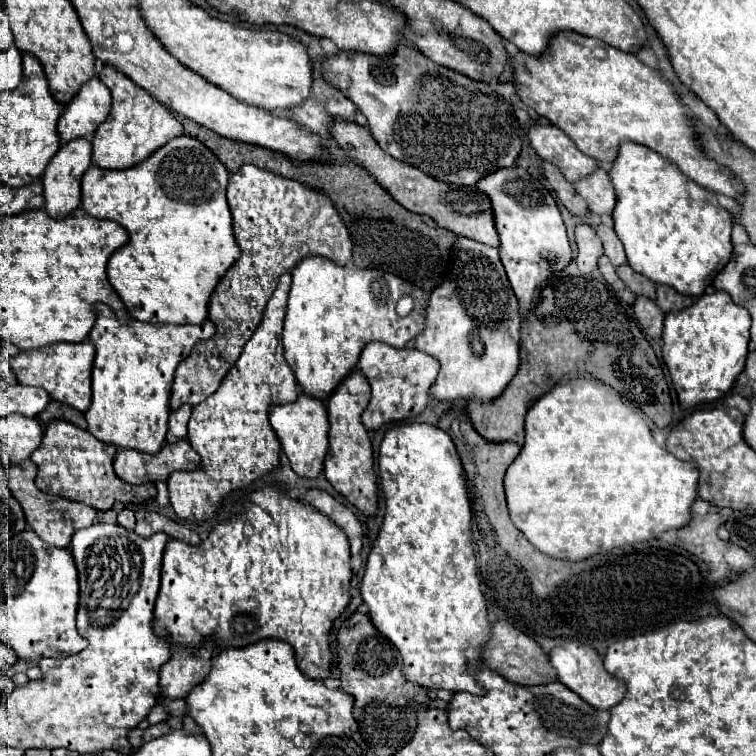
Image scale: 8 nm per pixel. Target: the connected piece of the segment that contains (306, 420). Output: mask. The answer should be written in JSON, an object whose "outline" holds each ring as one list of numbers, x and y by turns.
{"outline":[[299,396,293,404,281,404,273,406,269,414,271,426,281,440,283,452,287,454,291,468,303,476,303,478,317,478,323,472,323,460,327,454,327,432,329,432,329,420,327,420,327,408,325,402,309,396]]}

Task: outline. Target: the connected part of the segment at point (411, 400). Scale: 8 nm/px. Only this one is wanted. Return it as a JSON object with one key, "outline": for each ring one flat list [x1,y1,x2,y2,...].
{"outline":[[371,342,361,352,357,368,365,374,371,386,371,400,361,416,361,422,367,430,379,430,387,422,407,420,411,416,421,414,427,408,429,388,437,378,439,362,433,356,427,356,415,348,397,350,383,342]]}

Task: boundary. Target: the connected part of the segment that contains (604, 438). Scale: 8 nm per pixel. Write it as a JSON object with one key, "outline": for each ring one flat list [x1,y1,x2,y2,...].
{"outline":[[561,380,553,390,543,394,527,412,525,420,525,444,519,452,519,456,513,460,513,464,507,468,505,474,505,496,507,496,507,508,511,522,525,534,525,538,543,554,553,556,553,558,563,558,563,560,583,560,593,554,599,554,603,550,611,550,623,544,635,544,635,542,645,542,651,540,665,530,673,528,683,528,691,520,691,504,697,498,697,480,699,480,699,470,693,462,683,462,669,454,665,448,661,448,653,436,649,426,643,420,643,414,639,412,637,406,633,406,627,398,623,398,617,390,603,382,575,382,571,380]]}

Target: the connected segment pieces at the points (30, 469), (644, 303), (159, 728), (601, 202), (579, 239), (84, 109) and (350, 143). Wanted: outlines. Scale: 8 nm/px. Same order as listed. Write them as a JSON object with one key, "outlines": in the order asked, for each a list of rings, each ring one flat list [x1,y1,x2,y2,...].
{"outlines":[[[23,460,17,466,9,468,9,488,13,492,13,496,19,500,27,524,41,536,41,540,45,540,51,546,59,546,59,548,67,548,71,542,71,536,81,530,91,526,97,520,97,510,81,504,81,502,71,502,63,496,51,496,51,494,43,494,35,482,33,482,33,472,37,472,37,464,33,460]],[[637,296,633,310,635,310,635,316,637,316,639,324,643,326,645,334,649,334,651,338,661,338,665,314,659,310,659,306,645,296]],[[161,722,161,724,149,726,149,728,145,730,145,734,143,734,143,740,145,740,145,742,149,742,149,740,153,740,153,738,159,738,159,736,163,736,163,734,169,734,169,732,171,732,169,724]],[[597,168,589,176,575,182,577,194,587,202,593,214,611,214,615,208,615,190,611,188,609,174,603,168]],[[579,224,575,228,575,242,577,242,577,266,583,276,589,276,597,268,597,260,603,254,603,244,595,230,589,224]],[[91,78,77,96,67,104,65,112,57,122,57,132,63,142,75,138,89,138,99,124,109,116,111,92,101,84,101,80]],[[333,118,331,138,337,142,339,148,343,148,347,152,347,156,351,160,361,164,409,212,427,214,441,228,447,228,447,230,455,232,457,236,467,236,467,238,473,238,477,242,483,242,483,244,495,246,495,248,499,246,499,236,497,236,495,222,493,222,491,202,479,188,445,184,445,182,431,178,429,174,417,170,415,166,395,160,393,156,389,156,387,152,383,152,379,148,379,144,373,140,373,136,367,132,365,126,359,126,355,122]]]}

